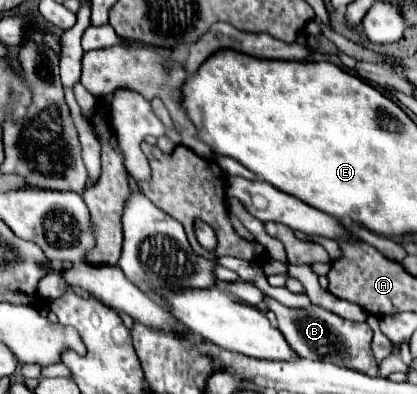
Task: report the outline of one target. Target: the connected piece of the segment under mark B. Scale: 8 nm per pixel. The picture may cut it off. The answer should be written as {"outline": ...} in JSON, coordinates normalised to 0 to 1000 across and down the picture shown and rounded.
{"outline":[[[633,751],[633,772],[643,777],[643,787],[652,787],[662,797],[671,843],[681,843],[681,858],[691,863],[700,888],[710,888],[710,898],[719,898],[719,909],[796,919],[806,929],[844,934],[844,939],[873,944],[882,954],[906,949],[906,924],[902,924],[897,893],[892,893],[892,838],[878,817],[859,822],[859,817],[825,812],[811,797],[801,797],[772,777],[758,777],[758,772],[743,772],[739,782],[686,782],[643,751]]]}

